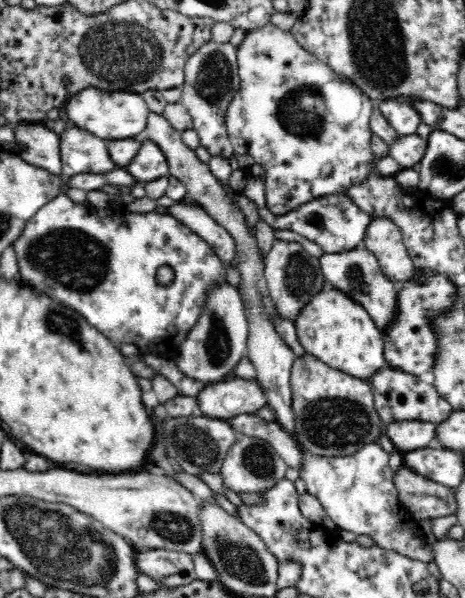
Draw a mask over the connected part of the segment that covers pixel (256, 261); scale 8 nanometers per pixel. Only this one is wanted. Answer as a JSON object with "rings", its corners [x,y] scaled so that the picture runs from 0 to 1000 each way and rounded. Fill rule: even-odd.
{"rings":[[[323,189],[318,192],[318,211],[310,221],[299,224],[301,232],[333,237],[357,259],[363,274],[363,293],[391,303],[400,313],[404,334],[434,346],[473,378],[482,380],[508,410],[503,436],[510,436],[508,453],[516,457],[516,475],[512,475],[514,495],[523,502],[523,518],[535,540],[535,565],[531,567],[531,599],[548,615],[548,630],[561,639],[561,649],[574,664],[574,676],[594,694],[591,704],[604,716],[637,732],[634,689],[628,679],[628,647],[624,629],[628,612],[639,599],[632,587],[598,559],[587,532],[602,530],[594,507],[581,497],[570,463],[570,425],[561,421],[548,393],[546,378],[529,370],[529,360],[516,348],[505,323],[473,303],[454,288],[447,274],[439,273],[422,259],[419,249],[400,244],[391,234],[389,222],[361,204],[361,199],[346,191]]]}

